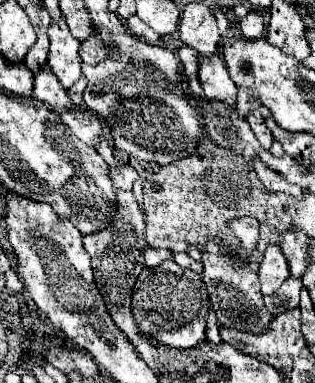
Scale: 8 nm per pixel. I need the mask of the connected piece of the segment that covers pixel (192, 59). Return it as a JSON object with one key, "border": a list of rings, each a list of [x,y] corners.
{"border":[[[182,47],[178,55],[180,55],[180,61],[184,65],[184,75],[186,75],[186,81],[188,81],[190,91],[194,93],[194,97],[202,97],[202,87],[198,83],[198,63],[200,63],[200,55],[194,49],[190,49],[190,47]]]}

